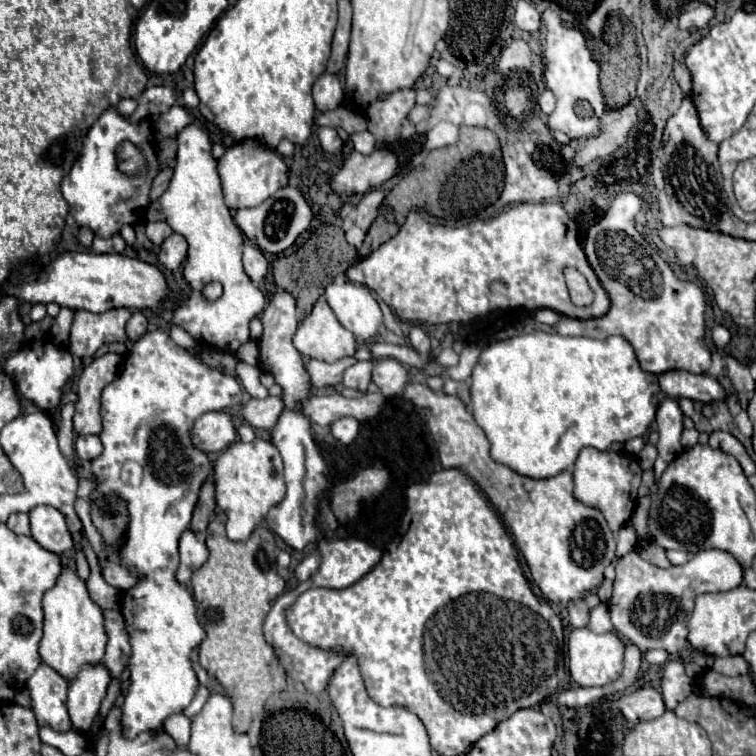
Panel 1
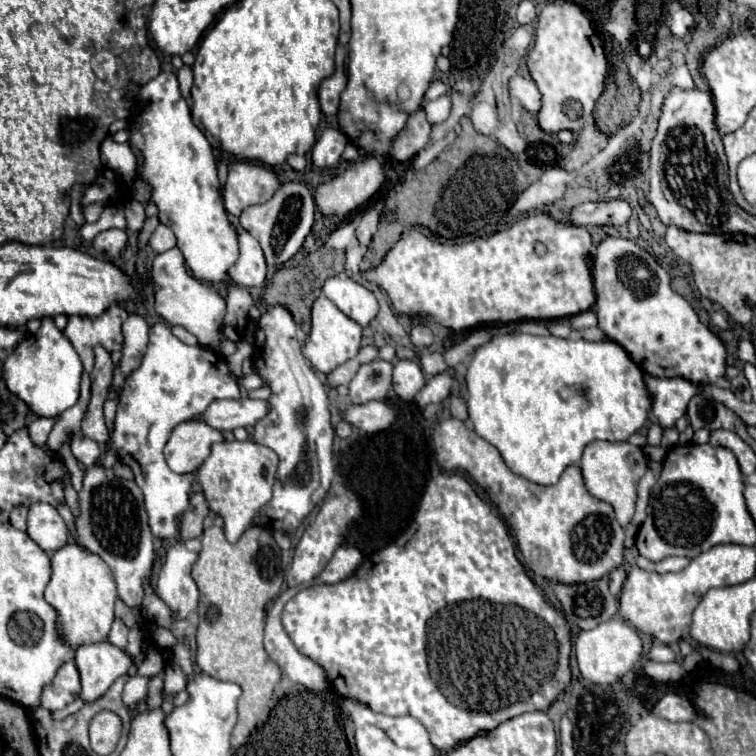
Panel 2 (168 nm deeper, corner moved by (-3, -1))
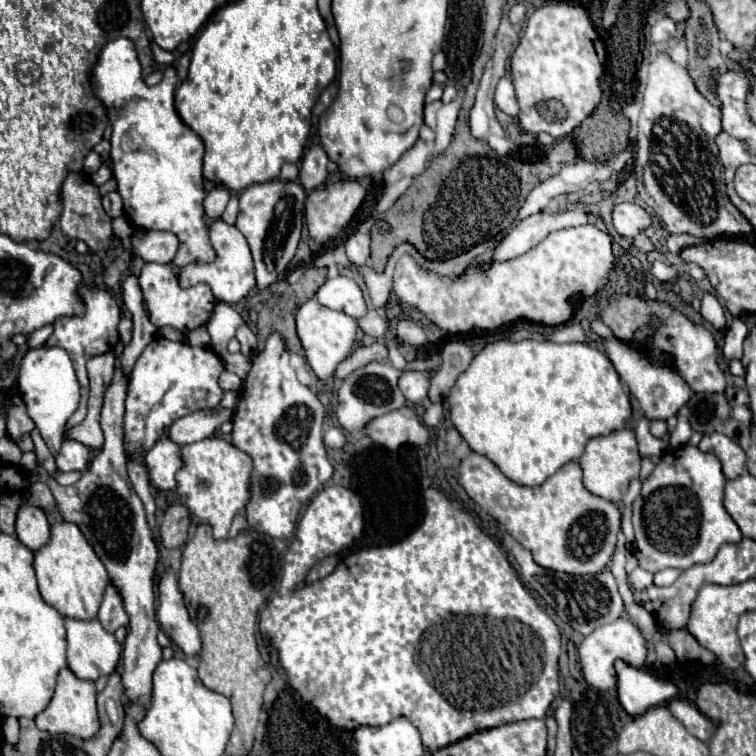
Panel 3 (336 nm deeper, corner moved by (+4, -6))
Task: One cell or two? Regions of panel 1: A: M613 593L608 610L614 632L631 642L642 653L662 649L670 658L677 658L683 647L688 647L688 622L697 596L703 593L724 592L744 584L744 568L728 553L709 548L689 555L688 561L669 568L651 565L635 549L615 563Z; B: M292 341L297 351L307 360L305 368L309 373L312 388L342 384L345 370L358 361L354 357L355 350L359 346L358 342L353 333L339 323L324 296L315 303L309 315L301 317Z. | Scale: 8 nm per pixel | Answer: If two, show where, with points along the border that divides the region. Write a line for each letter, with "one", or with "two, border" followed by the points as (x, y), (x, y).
A: one
B: two, border (353, 356), (349, 355), (333, 361), (316, 360), (314, 358), (307, 360)

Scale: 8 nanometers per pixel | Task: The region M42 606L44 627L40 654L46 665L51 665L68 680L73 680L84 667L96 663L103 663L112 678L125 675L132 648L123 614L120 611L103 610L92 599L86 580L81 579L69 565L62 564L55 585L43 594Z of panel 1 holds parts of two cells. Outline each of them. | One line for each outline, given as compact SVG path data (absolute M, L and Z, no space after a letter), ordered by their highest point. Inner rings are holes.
M63 563L55 585L43 594L42 606L44 627L40 654L46 665L73 680L84 667L102 663L108 640L104 610L92 599L86 580Z
M104 610L104 617L108 640L102 663L109 669L112 678L123 677L132 653L123 614L120 611Z

